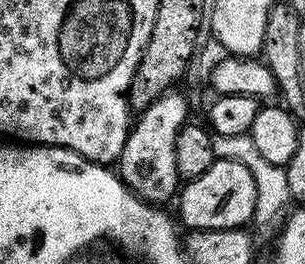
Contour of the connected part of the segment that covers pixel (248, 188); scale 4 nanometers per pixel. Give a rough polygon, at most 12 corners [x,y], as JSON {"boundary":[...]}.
{"boundary":[[239,160],[180,188],[181,219],[195,231],[245,227],[255,177]]}

